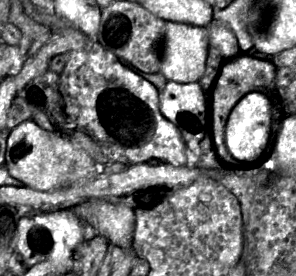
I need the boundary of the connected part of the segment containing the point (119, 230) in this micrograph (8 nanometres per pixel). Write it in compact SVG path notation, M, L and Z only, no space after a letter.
M90 198L72 208L76 216L92 226L111 244L131 248L135 230L135 213L127 205Z

